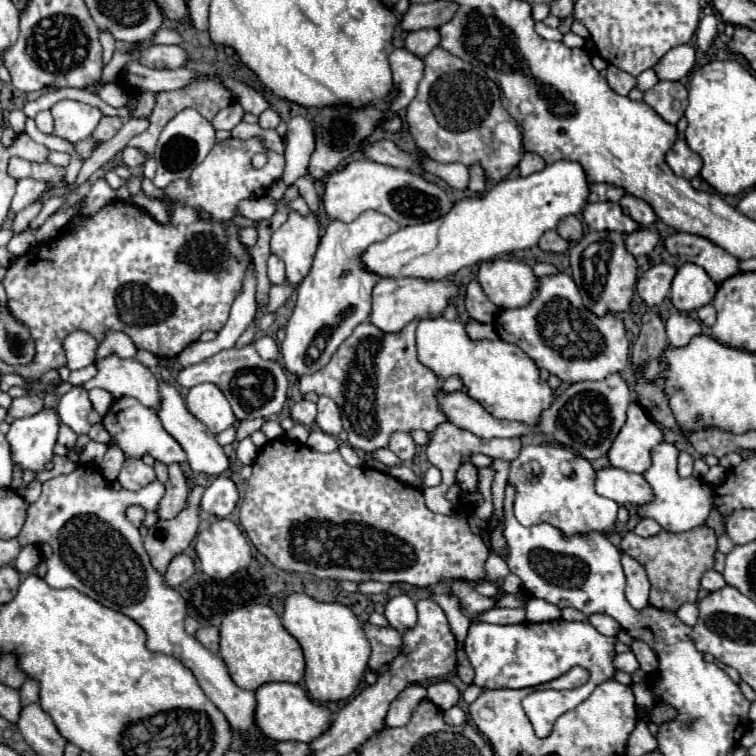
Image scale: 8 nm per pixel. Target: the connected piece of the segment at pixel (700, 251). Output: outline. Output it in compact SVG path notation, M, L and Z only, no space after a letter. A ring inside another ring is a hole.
M674 233L664 241L670 255L674 255L680 263L696 263L700 265L714 283L722 283L724 279L736 275L738 259L728 255L724 249L716 247L708 239L700 239L698 235Z

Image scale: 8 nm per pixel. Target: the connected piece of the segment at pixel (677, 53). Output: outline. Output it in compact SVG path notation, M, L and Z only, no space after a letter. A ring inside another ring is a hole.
M676 45L656 63L654 71L662 81L680 81L694 67L694 53L692 45Z

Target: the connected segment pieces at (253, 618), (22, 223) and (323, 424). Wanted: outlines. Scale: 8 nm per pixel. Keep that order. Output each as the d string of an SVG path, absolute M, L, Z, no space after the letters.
M248 605L230 611L220 625L220 657L232 681L248 691L256 691L270 681L300 683L304 677L304 655L300 643L284 629L282 619L268 605Z
M36 201L32 207L26 207L24 211L20 211L18 215L16 215L16 219L14 219L14 223L12 223L12 233L14 235L18 235L18 233L22 233L26 227L28 227L28 223L40 213L40 209L42 209L42 203L40 201Z
M320 397L318 399L318 415L316 415L316 425L328 433L328 435L338 435L342 431L342 421L340 421L340 411L336 407L336 403L332 403L332 399L328 397Z

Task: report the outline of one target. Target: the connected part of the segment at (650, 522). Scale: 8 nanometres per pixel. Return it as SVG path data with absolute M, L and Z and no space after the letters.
M640 519L634 529L634 533L640 537L652 537L652 535L658 535L660 531L662 531L662 527L654 519Z

